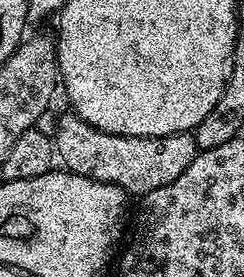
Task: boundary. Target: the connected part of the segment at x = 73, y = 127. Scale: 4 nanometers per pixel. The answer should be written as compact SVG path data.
M66 113L57 123L55 155L64 170L95 181L119 185L133 197L144 197L163 185L171 185L197 156L197 142L188 131L178 135L112 135L95 129L77 115Z

